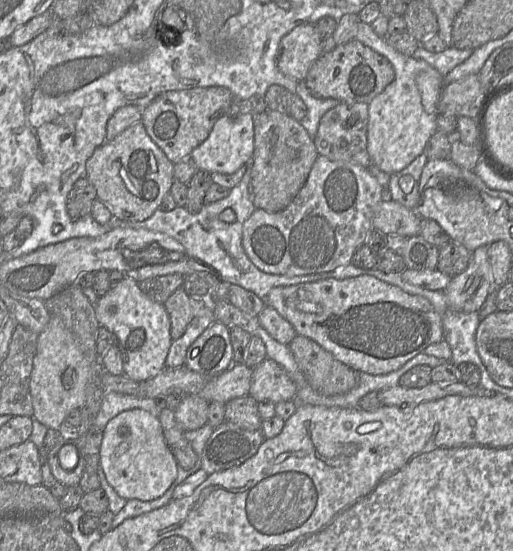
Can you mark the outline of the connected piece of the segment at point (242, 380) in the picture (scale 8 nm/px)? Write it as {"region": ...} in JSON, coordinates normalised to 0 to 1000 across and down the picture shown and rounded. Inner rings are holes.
{"region":[[[454,661],[444,672],[411,686],[384,715],[404,730],[433,730],[485,715],[493,670],[478,661]]]}

